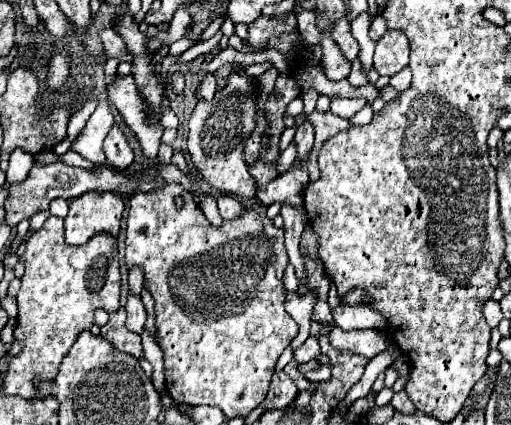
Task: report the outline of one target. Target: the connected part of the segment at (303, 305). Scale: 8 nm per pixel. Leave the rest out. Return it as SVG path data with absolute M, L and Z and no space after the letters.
M292 292L286 294L286 309L292 313L292 319L296 319L296 323L300 325L300 333L290 343L292 351L296 351L310 337L310 317L316 302L317 298L311 292L307 292L304 296Z

